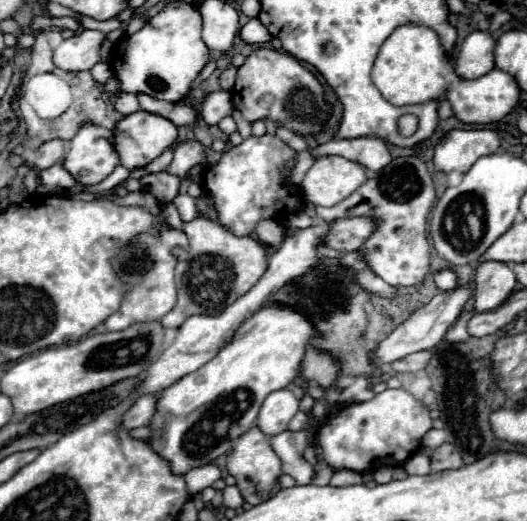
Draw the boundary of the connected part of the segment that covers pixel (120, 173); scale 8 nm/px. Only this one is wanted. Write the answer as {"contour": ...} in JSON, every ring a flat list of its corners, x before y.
{"contour":[[116,166,114,168,114,172,104,180,104,182,100,182,100,184,96,184,96,186,90,186,90,192,102,192,102,190,112,190,116,184,120,184,120,182,124,182,128,176,130,176,130,172,132,170,128,170,128,168,124,168,124,166]]}

